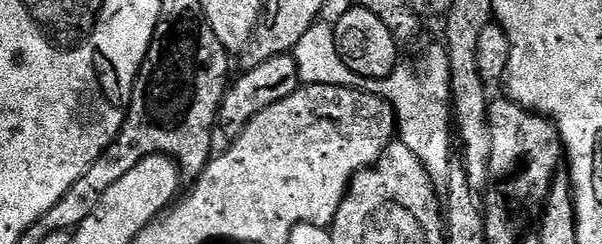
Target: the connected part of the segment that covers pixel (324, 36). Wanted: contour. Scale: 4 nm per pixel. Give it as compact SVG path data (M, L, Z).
M321 22L314 23L300 38L300 42L292 53L296 62L298 79L303 85L327 84L328 86L344 86L345 88L360 88L363 92L371 92L384 98L394 108L396 132L400 143L408 146L416 158L428 170L434 183L434 189L439 194L448 190L448 170L452 153L452 105L450 103L450 67L446 57L445 47L430 48L426 57L418 64L418 73L412 69L399 66L382 80L365 80L360 74L348 70L336 50L334 28Z

